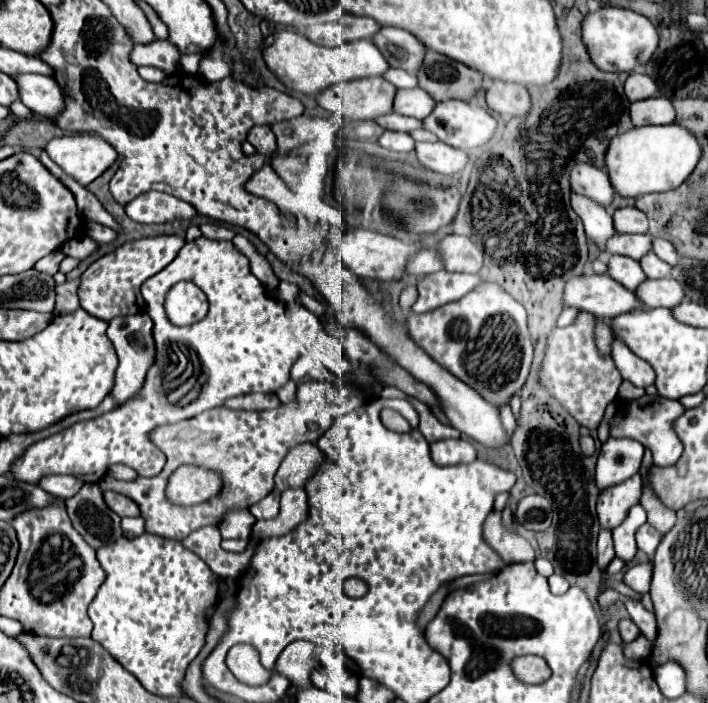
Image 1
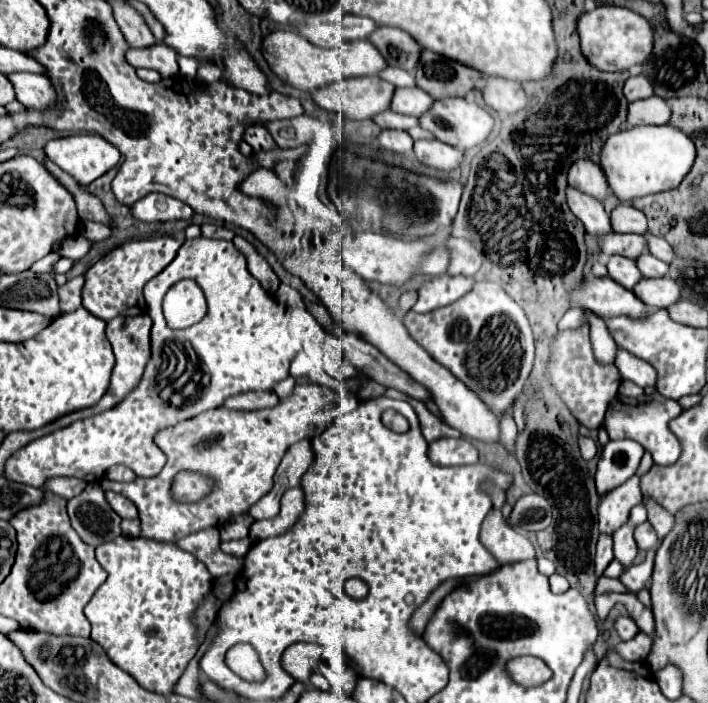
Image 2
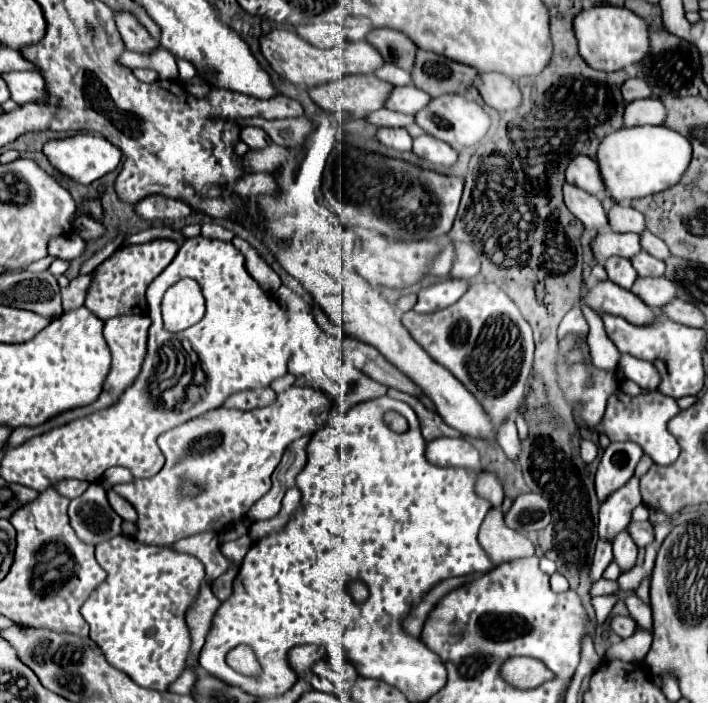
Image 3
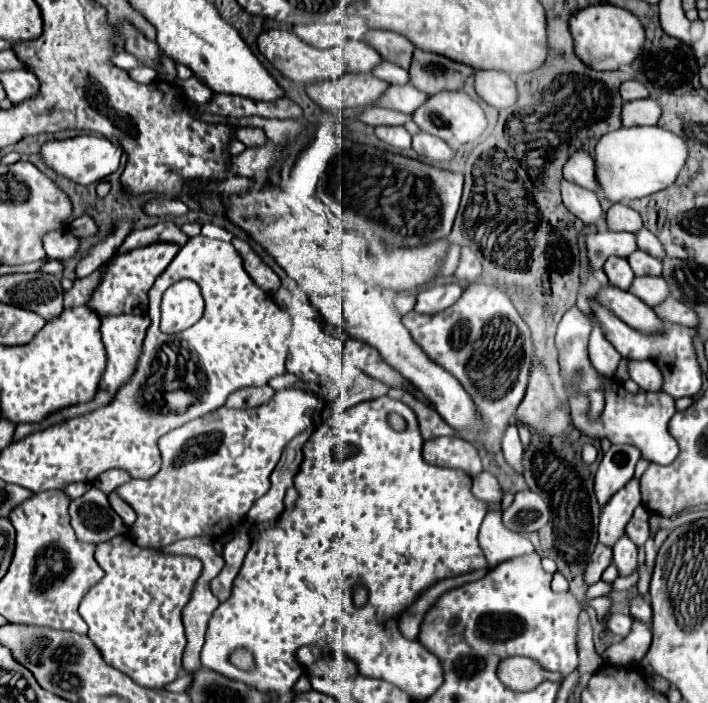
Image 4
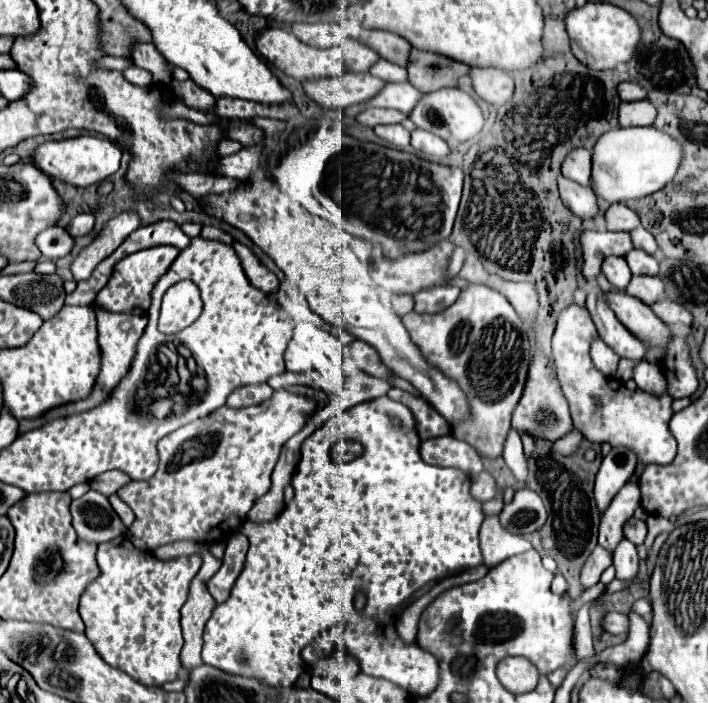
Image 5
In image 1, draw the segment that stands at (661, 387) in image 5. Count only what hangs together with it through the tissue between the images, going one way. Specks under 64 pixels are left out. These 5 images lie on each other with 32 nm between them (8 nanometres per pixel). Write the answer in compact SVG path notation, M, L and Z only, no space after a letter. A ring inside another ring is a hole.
M616 338L612 346L612 358L624 380L630 380L634 386L640 386L640 388L654 384L656 380L654 368L648 362L640 360L636 354L632 354L628 348L624 348L624 344L620 344Z

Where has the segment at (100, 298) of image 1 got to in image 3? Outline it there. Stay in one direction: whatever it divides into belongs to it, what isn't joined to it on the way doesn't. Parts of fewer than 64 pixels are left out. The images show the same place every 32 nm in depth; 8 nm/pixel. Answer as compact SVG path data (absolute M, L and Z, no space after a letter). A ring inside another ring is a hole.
M152 240L152 244L136 244L136 248L120 248L92 272L92 286L86 296L86 308L98 318L108 320L120 314L146 314L146 288L172 262L180 244L170 240Z

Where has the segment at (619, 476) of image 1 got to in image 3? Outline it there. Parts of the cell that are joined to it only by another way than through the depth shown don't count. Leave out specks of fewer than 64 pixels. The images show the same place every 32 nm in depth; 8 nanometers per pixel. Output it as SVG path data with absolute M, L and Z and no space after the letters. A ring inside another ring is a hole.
M612 442L604 450L596 472L596 496L600 502L604 502L634 476L634 468L640 458L642 448L632 442Z

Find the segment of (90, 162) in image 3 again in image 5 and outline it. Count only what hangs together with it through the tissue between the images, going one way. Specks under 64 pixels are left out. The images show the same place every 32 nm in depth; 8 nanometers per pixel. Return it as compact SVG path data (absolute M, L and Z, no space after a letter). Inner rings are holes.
M76 136L70 140L60 140L60 142L44 142L32 152L32 162L50 178L68 182L78 188L86 188L90 184L102 182L110 174L114 174L120 168L120 148L98 136Z

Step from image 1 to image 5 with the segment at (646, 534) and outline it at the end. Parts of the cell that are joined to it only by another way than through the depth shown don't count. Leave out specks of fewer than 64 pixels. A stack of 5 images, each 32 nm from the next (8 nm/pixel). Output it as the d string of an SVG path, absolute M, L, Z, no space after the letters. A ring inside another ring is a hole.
M628 518L626 524L624 524L624 538L628 538L632 544L642 544L644 538L646 538L646 524L644 520L638 520L638 518Z

